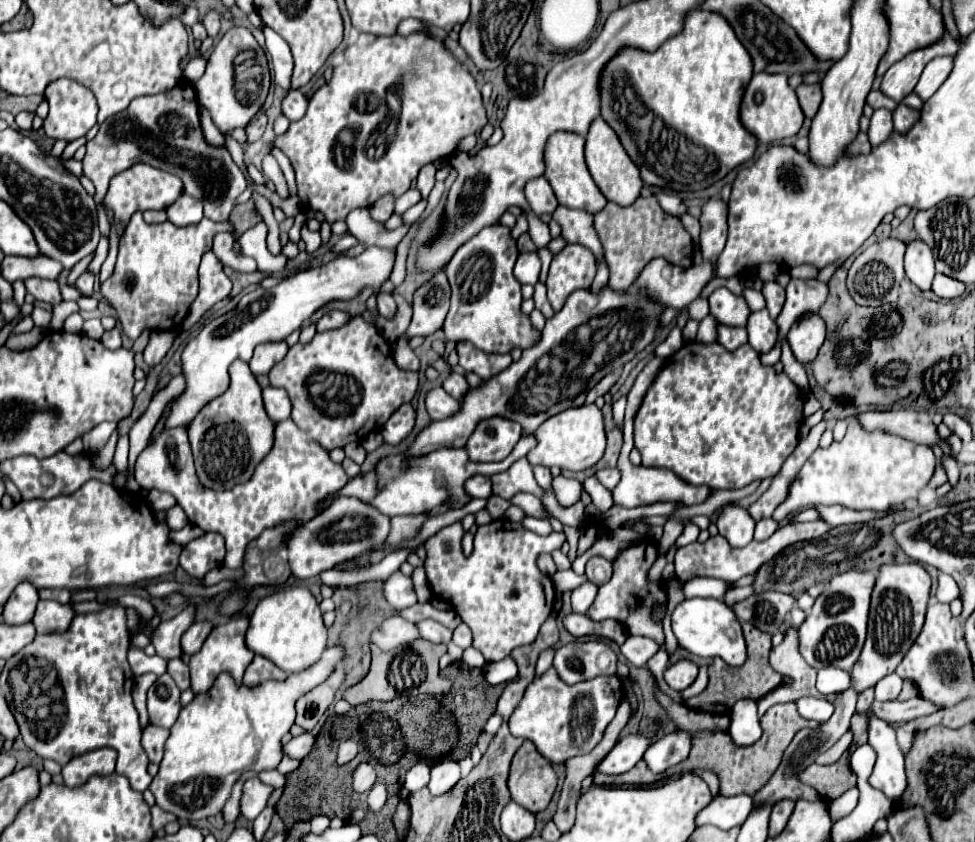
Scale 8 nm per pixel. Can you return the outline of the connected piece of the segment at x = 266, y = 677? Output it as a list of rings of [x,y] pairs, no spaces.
[[[255,655],[255,659],[251,661],[251,665],[245,671],[243,685],[255,687],[255,685],[261,685],[265,681],[283,681],[287,677],[289,677],[289,673],[285,673],[283,669],[273,665],[269,659],[265,659],[261,655]]]

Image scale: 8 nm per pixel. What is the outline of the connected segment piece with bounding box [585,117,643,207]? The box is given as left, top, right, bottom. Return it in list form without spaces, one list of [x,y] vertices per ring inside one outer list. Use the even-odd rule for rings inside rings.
[[[601,117],[595,119],[595,123],[591,123],[591,129],[587,133],[587,139],[585,139],[585,163],[589,167],[589,173],[591,173],[593,181],[597,183],[597,187],[601,189],[601,193],[607,199],[615,201],[621,207],[627,207],[639,197],[639,191],[643,187],[643,181],[639,177],[639,169],[635,167],[635,163],[631,163],[629,155],[625,155],[625,149],[619,143],[615,131]]]

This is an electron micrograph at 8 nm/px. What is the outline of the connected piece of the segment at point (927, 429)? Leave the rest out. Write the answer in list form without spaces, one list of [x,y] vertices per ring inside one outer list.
[[[891,409],[891,411],[869,411],[869,413],[859,413],[857,415],[861,425],[865,429],[883,429],[887,433],[893,433],[893,435],[899,435],[903,439],[909,439],[913,443],[921,443],[921,445],[927,445],[927,447],[941,447],[941,451],[949,457],[955,457],[953,455],[953,449],[949,447],[949,443],[937,433],[937,427],[933,425],[931,421],[931,415],[927,411],[913,411],[913,409]]]

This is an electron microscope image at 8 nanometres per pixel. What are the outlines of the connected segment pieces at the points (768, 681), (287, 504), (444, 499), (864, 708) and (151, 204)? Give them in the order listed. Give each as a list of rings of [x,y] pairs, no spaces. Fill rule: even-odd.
[[[743,623],[743,633],[749,649],[749,657],[741,667],[729,667],[725,665],[719,657],[713,659],[709,665],[709,683],[703,693],[687,699],[689,709],[699,709],[699,711],[731,711],[735,701],[739,699],[761,699],[765,693],[773,691],[783,683],[783,677],[771,669],[769,665],[769,651],[771,651],[771,635],[759,631],[751,623]]]
[[[171,401],[167,403],[159,423],[155,425],[149,445],[135,461],[135,479],[141,487],[171,493],[193,525],[199,525],[205,531],[221,533],[227,543],[227,555],[223,561],[227,569],[241,567],[247,543],[259,537],[263,529],[275,527],[279,521],[285,519],[313,519],[319,513],[317,503],[341,489],[349,479],[343,467],[331,461],[327,449],[319,447],[319,443],[315,443],[307,435],[307,431],[299,429],[293,419],[285,419],[283,423],[275,423],[273,447],[269,455],[261,459],[261,465],[255,467],[255,475],[251,475],[247,483],[231,491],[211,491],[203,487],[199,483],[199,477],[195,475],[187,427],[165,427],[169,407]]]
[[[533,435],[523,437],[515,445],[515,449],[503,461],[497,461],[497,463],[473,463],[467,459],[467,453],[463,449],[437,449],[437,451],[429,453],[427,457],[415,459],[409,469],[403,467],[401,455],[385,457],[377,465],[377,473],[383,475],[383,477],[379,477],[381,491],[371,503],[375,503],[375,507],[389,517],[429,515],[433,509],[437,509],[445,503],[449,509],[461,509],[463,505],[467,505],[471,501],[471,497],[463,491],[463,483],[471,475],[477,475],[477,473],[495,475],[499,471],[507,471],[519,457],[525,457],[531,447],[535,447],[535,437]]]
[[[873,689],[861,691],[861,695],[857,697],[857,713],[869,717],[869,745],[871,745],[871,747],[875,749],[875,753],[877,753],[877,761],[875,761],[873,773],[871,773],[871,777],[869,777],[869,783],[871,783],[875,789],[883,791],[885,797],[887,797],[889,801],[899,801],[899,797],[901,797],[903,791],[907,789],[905,759],[903,759],[903,753],[899,751],[899,745],[897,745],[897,739],[895,739],[895,731],[893,731],[893,727],[891,727],[887,721],[877,719],[877,717],[869,711],[871,701],[873,701]]]
[[[139,163],[133,165],[131,169],[119,173],[117,177],[113,177],[109,184],[109,189],[105,195],[105,205],[111,207],[115,211],[115,219],[113,225],[117,221],[121,221],[123,225],[127,225],[129,217],[135,211],[145,211],[145,209],[167,209],[183,191],[183,183],[179,177],[169,175],[161,169],[155,169],[147,163]]]

